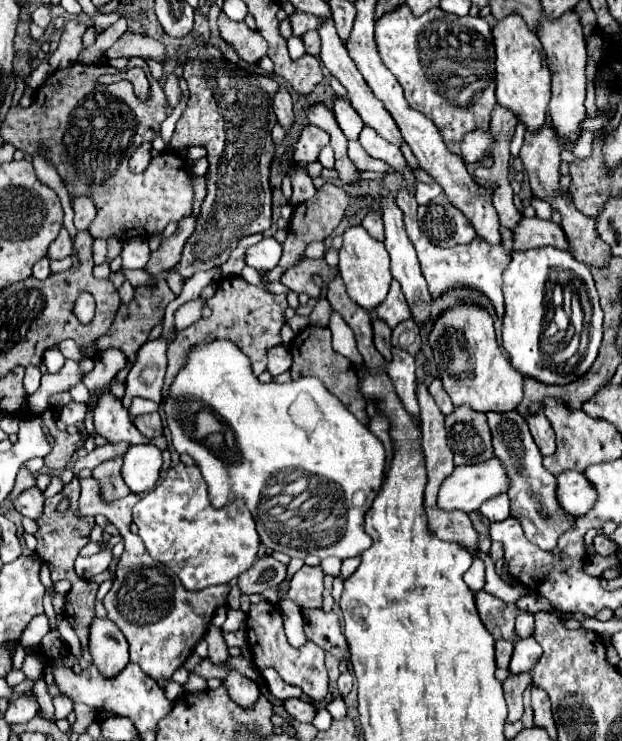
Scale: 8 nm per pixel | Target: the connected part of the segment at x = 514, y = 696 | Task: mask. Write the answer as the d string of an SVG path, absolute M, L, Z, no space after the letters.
M521 674L521 676L509 676L503 682L503 690L505 690L505 700L509 706L509 716L507 722L517 722L523 716L523 692L529 688L531 684L531 676L529 674Z

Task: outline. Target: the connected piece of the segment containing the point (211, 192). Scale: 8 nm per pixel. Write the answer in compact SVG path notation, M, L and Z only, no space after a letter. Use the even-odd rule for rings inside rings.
M193 44L185 64L189 102L170 140L172 148L207 148L207 196L193 236L187 240L175 270L187 280L195 272L221 266L243 236L263 232L271 226L271 184L269 172L275 146L271 128L275 126L273 96L279 84L273 78L251 74L229 64L217 48Z

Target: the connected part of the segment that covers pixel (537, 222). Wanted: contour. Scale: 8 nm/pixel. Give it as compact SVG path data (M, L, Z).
M523 216L511 232L513 232L513 252L537 248L537 246L547 246L547 244L557 246L557 248L565 248L569 252L569 246L567 246L565 234L561 232L561 226L557 226L549 220L541 220L537 216L535 218Z

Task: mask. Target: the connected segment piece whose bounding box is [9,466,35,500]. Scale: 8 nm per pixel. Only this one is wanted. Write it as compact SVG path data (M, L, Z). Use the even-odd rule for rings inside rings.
M23 466L23 468L19 470L19 474L17 474L15 488L13 488L13 492L9 494L9 500L13 500L13 496L17 496L17 492L21 492L21 490L25 490L25 488L29 488L29 486L35 486L35 476Z

